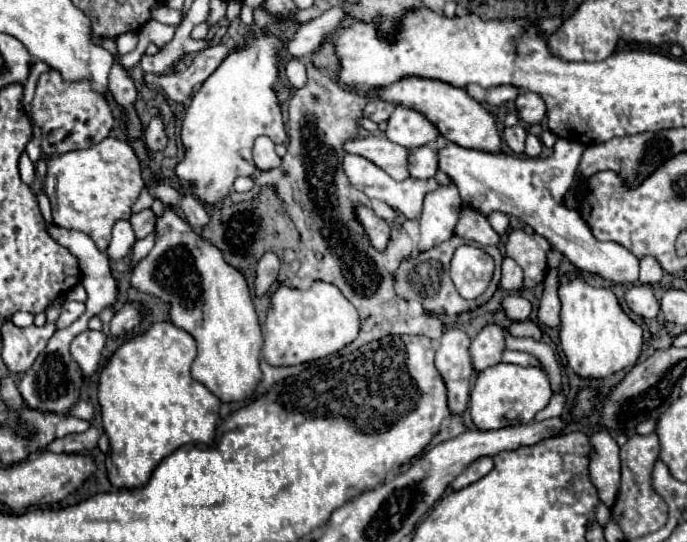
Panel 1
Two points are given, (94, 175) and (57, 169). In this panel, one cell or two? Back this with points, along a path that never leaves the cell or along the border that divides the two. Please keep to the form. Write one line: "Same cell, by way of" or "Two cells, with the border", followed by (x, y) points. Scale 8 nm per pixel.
Same cell, by way of (74, 168)

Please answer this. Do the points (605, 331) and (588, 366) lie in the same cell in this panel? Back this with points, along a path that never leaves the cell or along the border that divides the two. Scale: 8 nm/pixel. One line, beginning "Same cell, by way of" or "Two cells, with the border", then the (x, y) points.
Same cell, by way of (596, 343), (589, 351)

